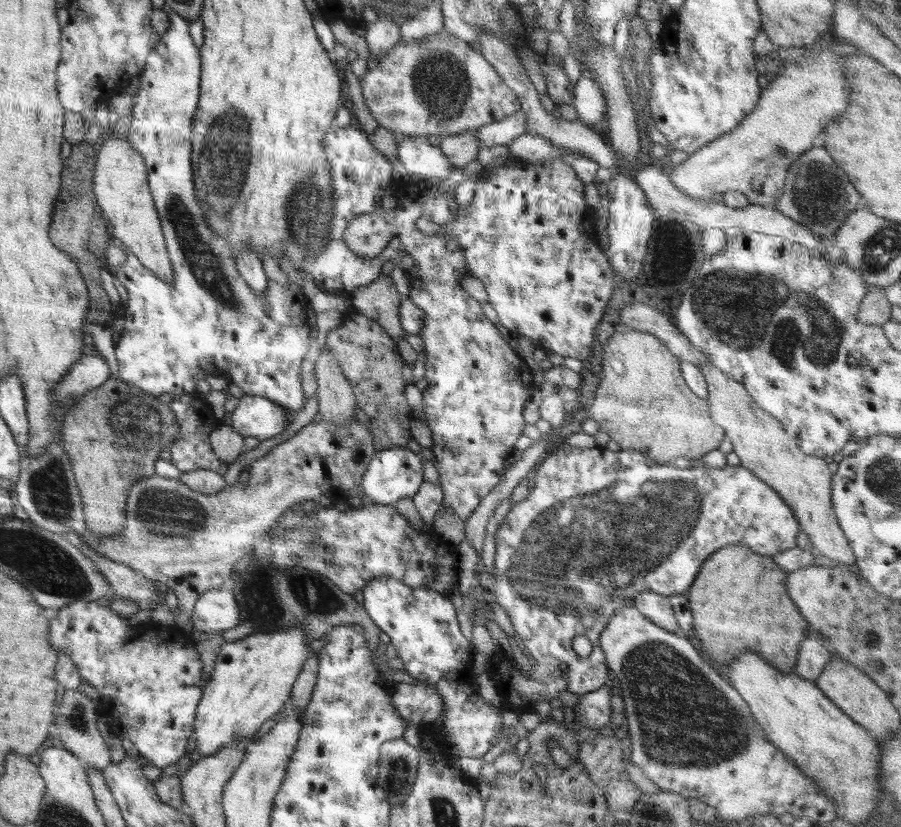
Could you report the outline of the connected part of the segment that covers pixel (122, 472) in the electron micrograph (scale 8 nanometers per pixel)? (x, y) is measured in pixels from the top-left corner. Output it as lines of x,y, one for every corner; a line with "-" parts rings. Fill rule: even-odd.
110,374
108,380
104,381
102,386
98,386
98,388
85,393
83,397
75,402
68,412
66,412
62,426
61,448
66,450
66,456
70,458
70,464
73,465
73,474
76,477
78,488
81,490
82,504
85,506
85,518
86,524
88,525
86,534
96,536
96,538
110,538
110,536
114,536
114,534
120,534
120,532
126,528
126,504
128,503
129,493
132,491
133,485
155,474
155,464
160,458
162,450
164,450
164,448
169,449
170,444
175,440
176,436
178,436
178,427
180,426
178,426
178,422
176,422
176,418
174,418
174,412
169,410
168,406
160,402
159,396
142,392
142,390
136,388
134,384
124,382
120,380
118,376

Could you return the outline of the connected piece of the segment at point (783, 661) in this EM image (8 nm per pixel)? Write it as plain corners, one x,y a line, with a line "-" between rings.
730,545
712,553
702,563
696,579
686,592
694,620
694,636
700,640
700,650
720,666
732,664
738,654
752,652
776,671
784,675
793,673
800,645
807,639
808,622
786,592
786,577
788,573
780,570
771,556
756,554
748,550
748,546

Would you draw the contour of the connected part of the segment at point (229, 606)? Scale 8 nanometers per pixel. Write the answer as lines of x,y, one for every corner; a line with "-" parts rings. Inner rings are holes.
220,587
207,590
197,598
191,621
194,629
220,633
236,627
240,614
232,590

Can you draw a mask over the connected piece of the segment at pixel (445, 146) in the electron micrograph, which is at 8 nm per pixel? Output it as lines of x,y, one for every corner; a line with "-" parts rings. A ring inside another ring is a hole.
476,130
464,131
457,135
443,137
439,147
450,163
460,169
476,159
480,141
478,141

